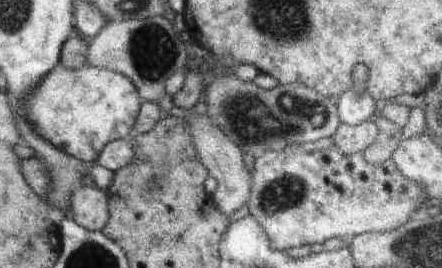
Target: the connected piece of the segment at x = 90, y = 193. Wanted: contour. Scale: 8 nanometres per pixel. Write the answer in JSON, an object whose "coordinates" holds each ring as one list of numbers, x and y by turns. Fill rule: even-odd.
{"coordinates":[[80,184,69,200,70,218,91,231,102,231,109,219,107,191]]}

